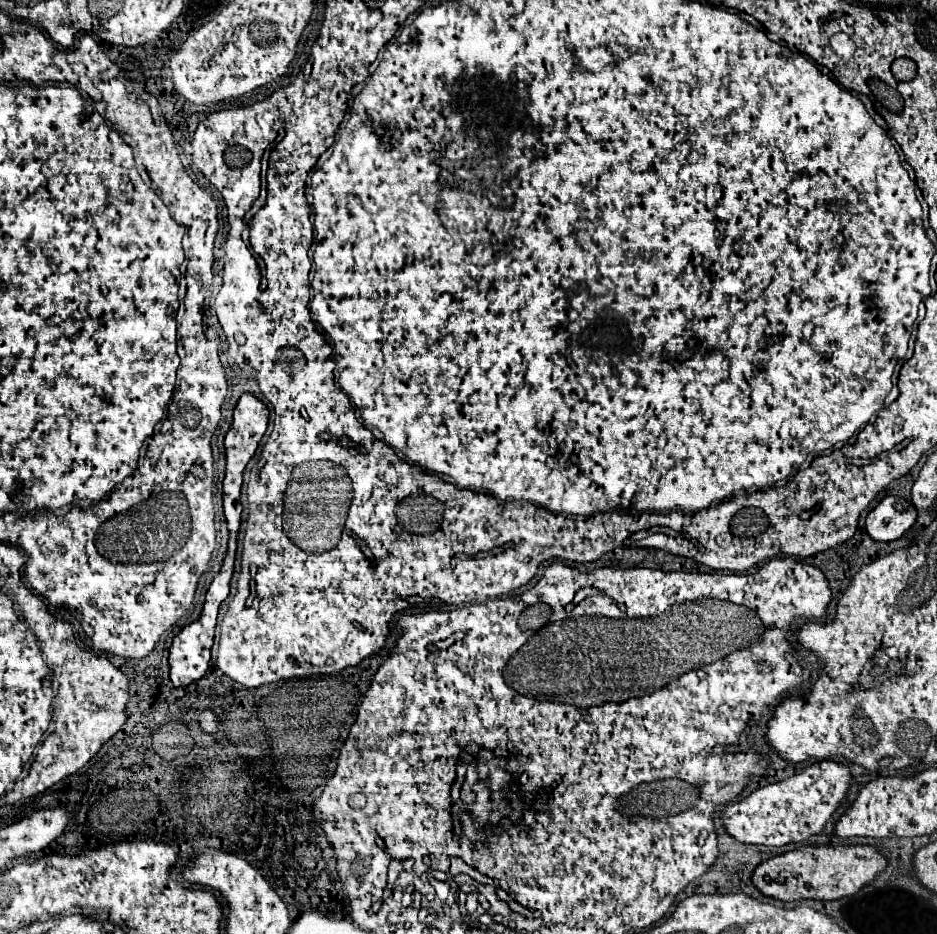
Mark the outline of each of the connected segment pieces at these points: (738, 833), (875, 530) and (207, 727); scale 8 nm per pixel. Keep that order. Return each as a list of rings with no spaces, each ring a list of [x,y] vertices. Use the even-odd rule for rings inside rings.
[[[820,761],[780,783],[756,789],[744,801],[728,805],[722,813],[722,821],[728,833],[742,843],[776,847],[788,843],[804,843],[812,835],[818,835],[834,811],[844,803],[850,791],[850,781],[852,773],[848,765],[838,761]]]
[[[884,497],[866,517],[866,531],[874,541],[900,539],[916,521],[916,509],[900,497]]]
[[[204,711],[204,713],[198,717],[198,721],[200,721],[200,725],[202,725],[202,729],[204,729],[206,733],[216,733],[216,729],[218,729],[218,717],[216,717],[212,711]]]

